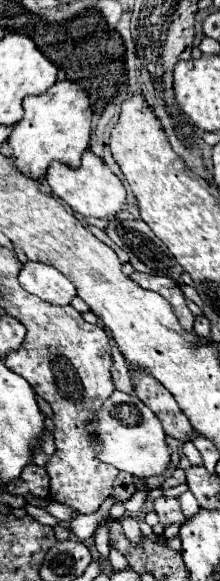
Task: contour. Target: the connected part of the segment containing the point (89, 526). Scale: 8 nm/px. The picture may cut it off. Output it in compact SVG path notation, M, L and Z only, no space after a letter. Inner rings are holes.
M108 498L98 512L88 514L88 516L76 516L76 518L72 518L70 520L70 532L72 532L72 536L76 536L80 542L90 540L94 536L94 530L96 530L98 520L108 516L108 510L110 510L112 504L116 504L116 500L114 498Z

